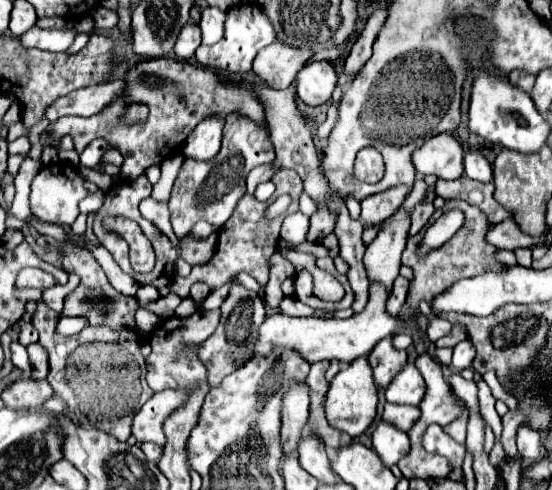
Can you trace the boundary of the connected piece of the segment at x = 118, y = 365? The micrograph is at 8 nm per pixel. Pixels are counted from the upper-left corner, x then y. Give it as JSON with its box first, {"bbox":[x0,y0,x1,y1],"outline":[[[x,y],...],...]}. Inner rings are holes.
{"bbox":[32,302,144,442],"outline":[[[38,302],[36,312],[32,314],[32,324],[40,332],[40,344],[48,350],[48,356],[50,356],[50,372],[46,380],[50,382],[54,394],[68,404],[68,410],[74,414],[74,418],[82,426],[100,428],[106,434],[112,434],[114,438],[126,442],[128,436],[132,434],[132,422],[134,422],[136,410],[144,404],[144,398],[140,398],[142,370],[132,354],[132,350],[140,350],[138,334],[134,330],[112,330],[108,326],[94,326],[94,328],[84,328],[76,336],[62,336],[56,332],[58,320],[60,320],[60,314],[56,314],[44,302]]]}

